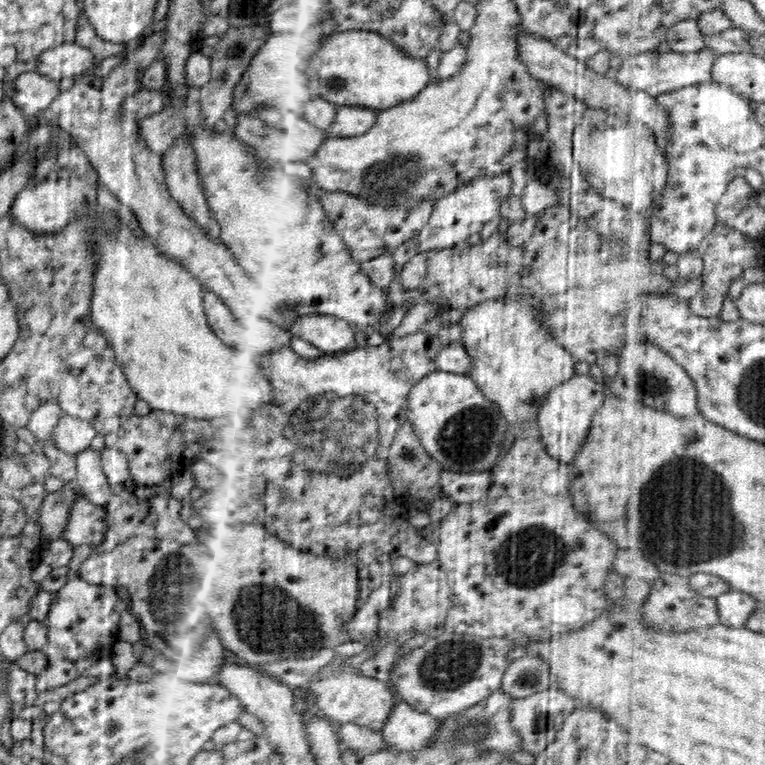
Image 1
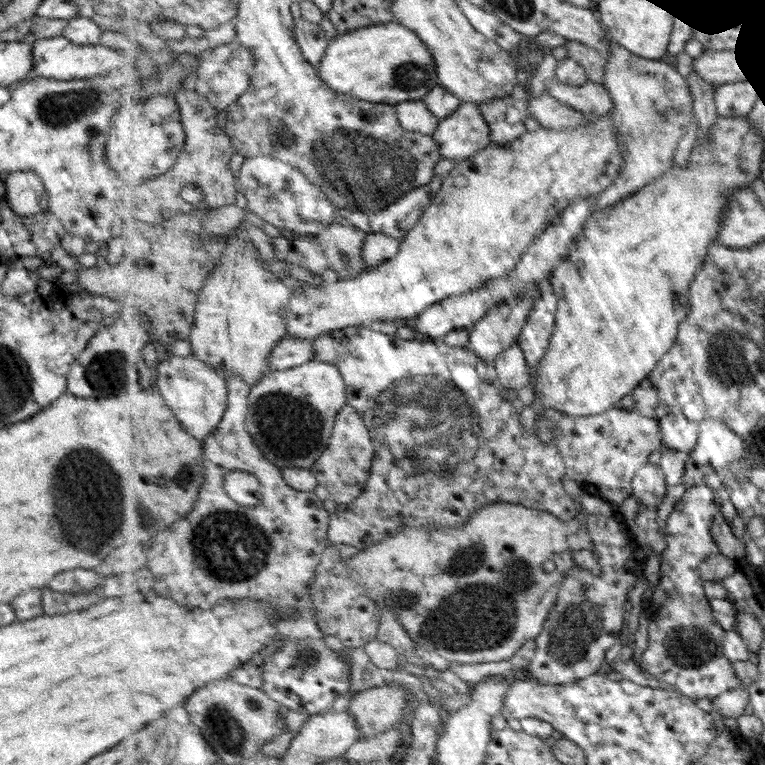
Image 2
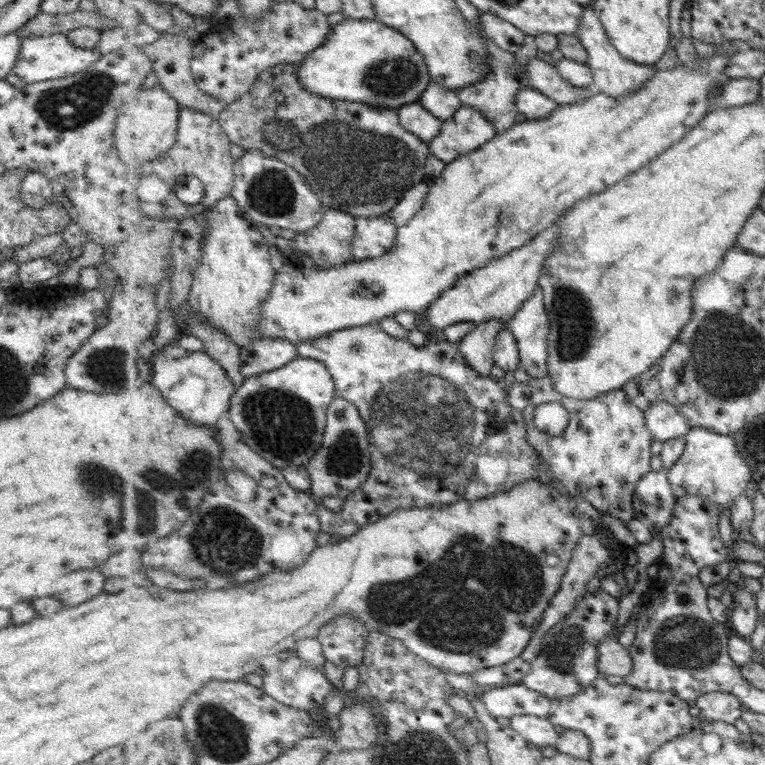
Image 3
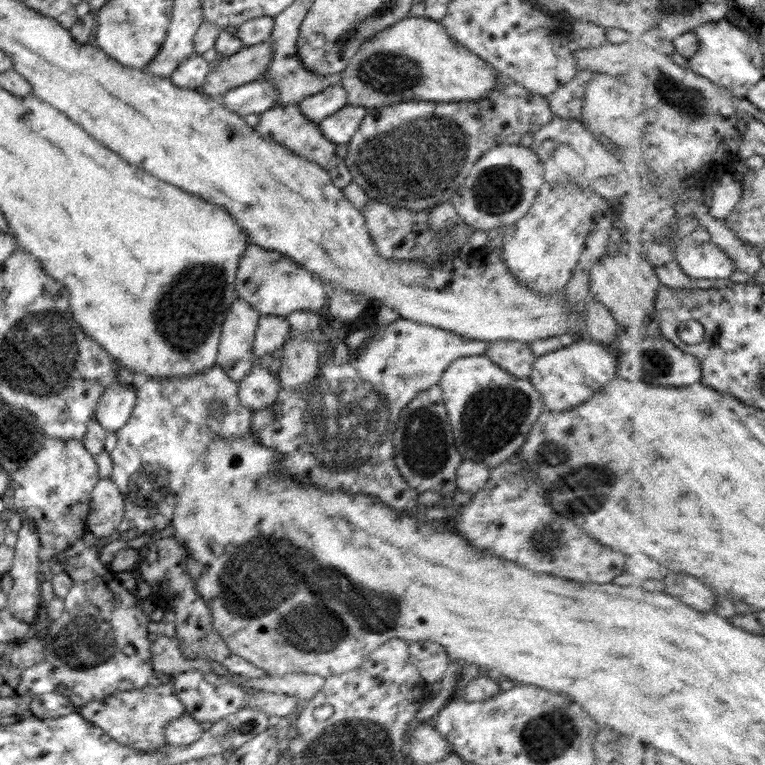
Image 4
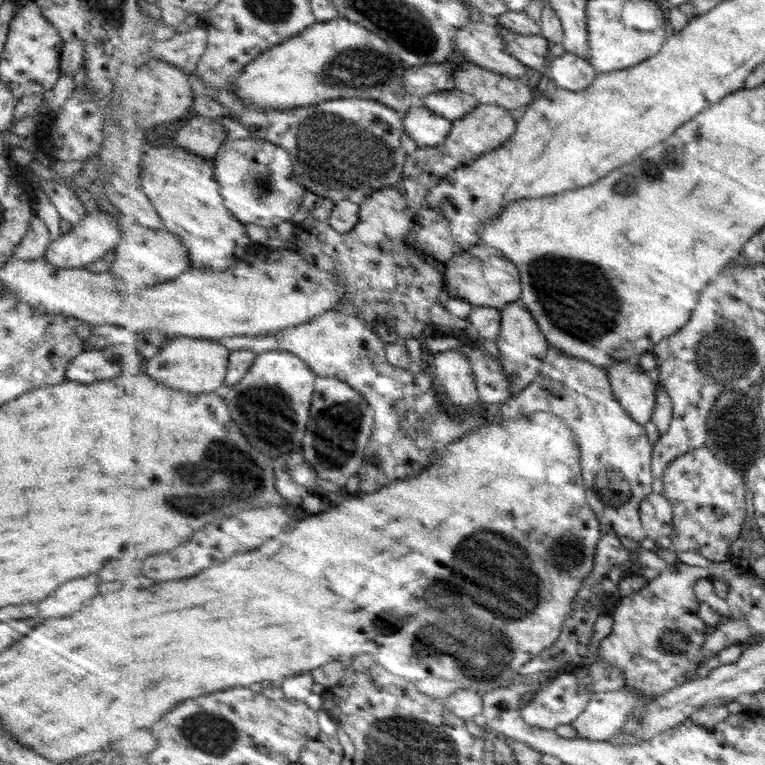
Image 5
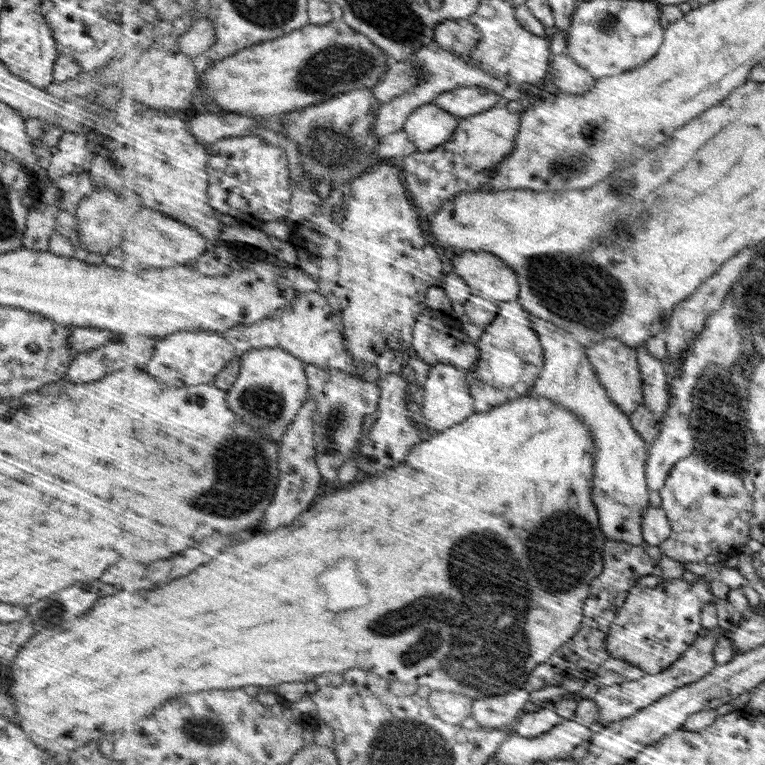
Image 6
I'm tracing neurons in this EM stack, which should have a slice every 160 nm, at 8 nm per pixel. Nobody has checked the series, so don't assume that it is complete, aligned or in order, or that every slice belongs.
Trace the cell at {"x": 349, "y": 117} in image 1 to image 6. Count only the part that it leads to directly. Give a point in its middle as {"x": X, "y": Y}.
{"x": 429, "y": 127}

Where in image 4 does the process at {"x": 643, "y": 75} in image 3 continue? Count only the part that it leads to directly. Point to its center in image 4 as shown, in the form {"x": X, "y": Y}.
{"x": 185, "y": 17}

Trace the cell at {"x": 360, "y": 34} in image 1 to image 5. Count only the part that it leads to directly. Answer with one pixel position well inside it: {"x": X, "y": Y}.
{"x": 339, "y": 59}

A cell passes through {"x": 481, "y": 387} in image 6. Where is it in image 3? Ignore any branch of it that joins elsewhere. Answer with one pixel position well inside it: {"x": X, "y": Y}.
{"x": 531, "y": 325}

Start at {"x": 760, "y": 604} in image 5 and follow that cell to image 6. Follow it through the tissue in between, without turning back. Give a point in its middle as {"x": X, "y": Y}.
{"x": 756, "y": 631}

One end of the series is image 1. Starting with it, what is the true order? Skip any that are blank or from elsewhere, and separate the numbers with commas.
1, 2, 3, 4, 5, 6

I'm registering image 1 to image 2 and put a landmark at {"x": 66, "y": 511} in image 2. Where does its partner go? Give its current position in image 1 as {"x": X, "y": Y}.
{"x": 696, "y": 519}

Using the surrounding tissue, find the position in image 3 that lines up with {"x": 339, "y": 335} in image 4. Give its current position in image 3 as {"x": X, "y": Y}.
{"x": 425, "y": 335}

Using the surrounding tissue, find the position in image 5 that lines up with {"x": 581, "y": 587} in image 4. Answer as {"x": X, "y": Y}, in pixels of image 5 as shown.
{"x": 183, "y": 587}

